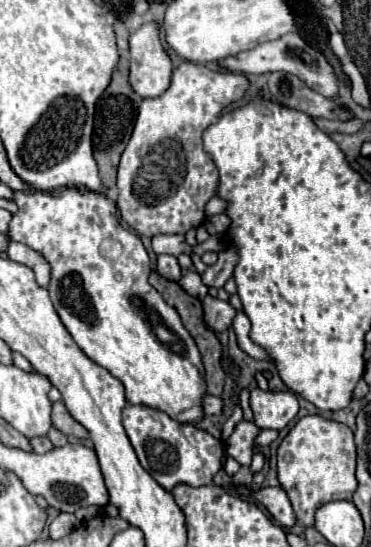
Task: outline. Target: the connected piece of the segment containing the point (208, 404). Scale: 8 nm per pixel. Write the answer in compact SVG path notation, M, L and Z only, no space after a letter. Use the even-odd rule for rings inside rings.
M205 395L201 405L205 409L205 415L219 415L223 409L223 401L219 397L213 397L213 395Z

